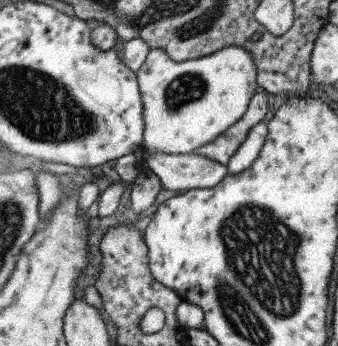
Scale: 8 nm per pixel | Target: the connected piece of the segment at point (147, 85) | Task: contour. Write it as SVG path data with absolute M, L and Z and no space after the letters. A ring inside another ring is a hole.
M236 45L217 49L204 57L172 61L164 49L149 49L142 65L135 71L135 78L143 104L144 130L141 146L148 154L162 152L185 154L213 141L234 124L247 109L250 98L258 91L254 62L248 50Z

